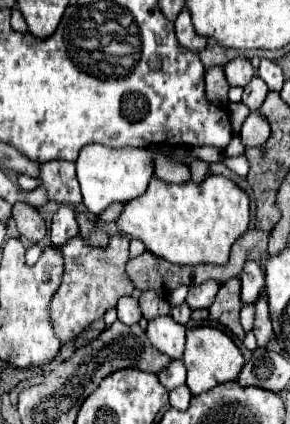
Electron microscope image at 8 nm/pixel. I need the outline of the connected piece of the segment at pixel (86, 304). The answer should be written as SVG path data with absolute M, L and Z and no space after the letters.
M114 234L108 242L108 248L92 248L86 246L84 240L78 236L72 238L66 246L60 246L66 262L64 280L50 304L54 332L60 338L60 342L68 342L76 338L94 320L102 318L106 310L114 308L122 296L132 294L134 286L124 272L124 266L128 262L128 242L130 242L128 236Z

